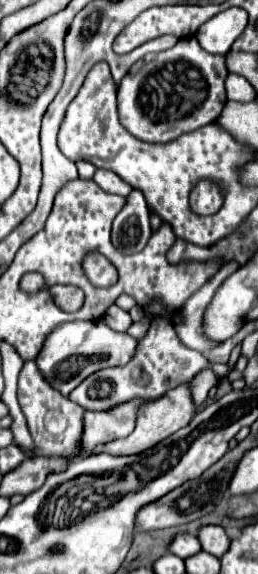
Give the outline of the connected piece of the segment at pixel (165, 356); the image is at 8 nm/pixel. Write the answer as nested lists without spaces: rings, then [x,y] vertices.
[[[154,318],[150,322],[148,332],[140,340],[140,348],[138,348],[136,356],[126,366],[104,368],[104,370],[94,372],[78,388],[74,388],[74,392],[68,398],[72,402],[80,404],[84,410],[108,410],[108,408],[114,408],[136,396],[140,396],[144,400],[156,400],[164,392],[176,388],[178,384],[192,380],[192,376],[196,376],[196,372],[200,372],[208,366],[210,366],[208,358],[204,358],[200,352],[190,350],[184,344],[180,344],[170,320]]]

